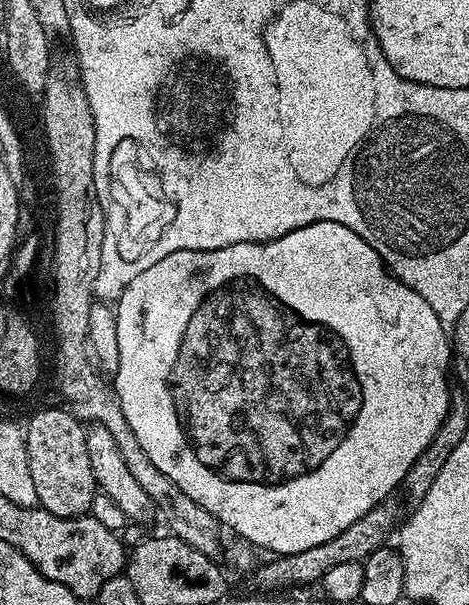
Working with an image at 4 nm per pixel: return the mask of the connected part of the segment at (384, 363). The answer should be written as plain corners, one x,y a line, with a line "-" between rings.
338,221
311,223
305,227
294,229
288,235
278,237
269,243
239,243
213,251
175,251
170,253
170,257
154,259
150,269
138,273
138,277
134,277
134,281
130,281
130,285
126,285
126,289
114,304
114,312
118,329
118,371
114,376
114,382
116,382
114,394
130,429
134,429
134,437
138,437
138,445
142,445
142,449
146,449
146,457
150,457
150,461
154,461
156,471
159,474
162,473
161,476
164,479
174,481
174,485
178,485
178,489
182,489
182,493
186,493
186,497
190,497
190,501
202,505
202,509
210,512
218,524
225,528
228,526
232,530
233,536
245,539
253,548
261,547
264,551
272,551
268,553
273,556
302,553
302,549
310,549
313,545
322,545
322,541
330,541
330,537
338,537
338,533
342,533
342,529
350,529
350,525
354,525
354,521
358,521
366,513
370,513
370,509
385,502
391,496
388,494
395,487
399,488
403,484
405,477
408,476
408,470
414,465
414,461
418,461
421,453
428,448
434,433
438,433
448,412
450,339
448,343
448,335
444,332
447,331
445,324
441,323
438,313
434,313
434,309
430,309
430,305
426,305
426,301
422,301
422,297
418,297
418,293
414,293
414,289
410,289
388,270
384,262
380,260
380,255
369,243
362,241
362,237
358,237
358,233
354,233
354,229
346,229
346,225
338,225

